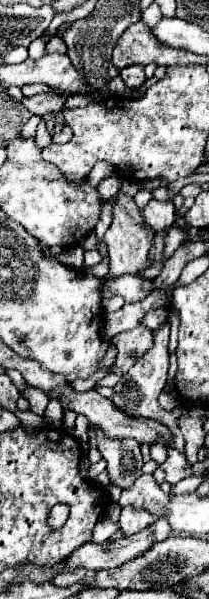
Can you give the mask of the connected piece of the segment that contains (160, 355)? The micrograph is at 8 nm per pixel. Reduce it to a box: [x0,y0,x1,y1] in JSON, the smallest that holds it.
[113,324,185,452]

